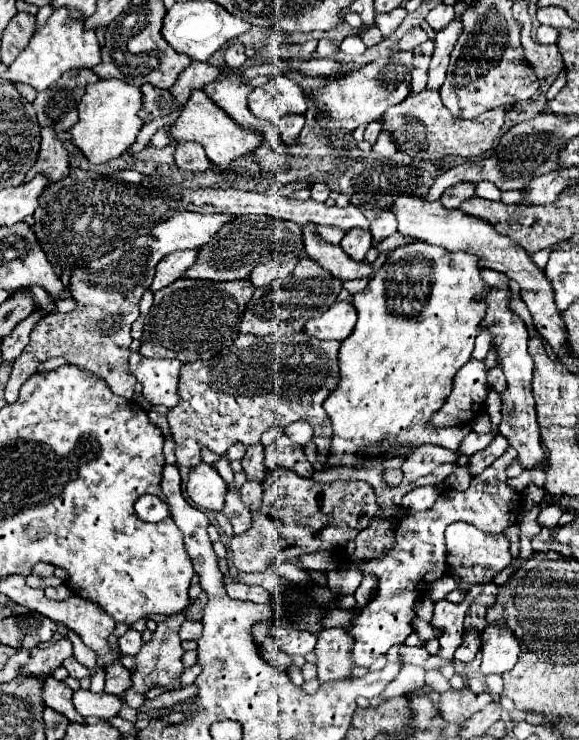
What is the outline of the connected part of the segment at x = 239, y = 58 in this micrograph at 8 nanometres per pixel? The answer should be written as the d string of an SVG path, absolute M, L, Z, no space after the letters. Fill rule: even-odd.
M240 42L228 46L226 52L224 52L224 60L226 60L226 66L228 66L228 68L240 68L240 66L246 62L244 46L242 46Z

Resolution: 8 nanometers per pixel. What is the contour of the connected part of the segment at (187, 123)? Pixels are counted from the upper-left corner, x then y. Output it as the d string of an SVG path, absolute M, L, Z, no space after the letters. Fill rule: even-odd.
M198 90L198 92L192 92L190 100L186 102L186 106L182 108L180 116L176 118L176 122L170 126L168 130L168 136L174 140L174 142L196 142L200 144L204 150L206 150L206 156L212 164L220 166L220 168L226 168L230 162L234 162L236 158L244 156L244 154L250 154L256 146L260 146L262 142L262 136L256 134L256 132L250 132L250 130L244 130L240 126L236 126L232 122L232 118L216 108L216 104L210 104L208 96Z

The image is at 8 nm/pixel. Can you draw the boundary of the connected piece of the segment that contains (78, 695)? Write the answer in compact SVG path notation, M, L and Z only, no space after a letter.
M80 688L72 696L72 704L74 704L76 712L82 714L82 716L112 718L112 716L118 716L124 700L118 698L118 696L114 696L114 694L108 694L108 692L94 694L90 690L82 690Z

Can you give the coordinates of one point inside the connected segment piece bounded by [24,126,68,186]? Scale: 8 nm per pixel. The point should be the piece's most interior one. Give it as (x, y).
(52, 161)

